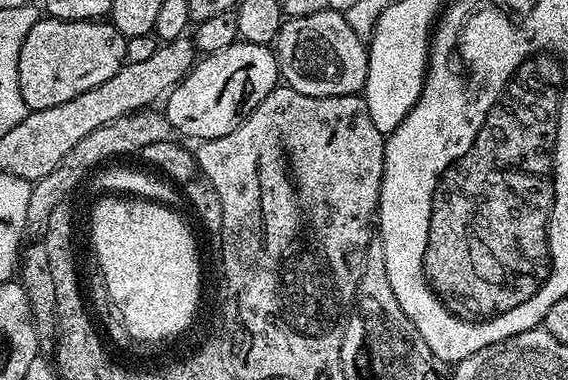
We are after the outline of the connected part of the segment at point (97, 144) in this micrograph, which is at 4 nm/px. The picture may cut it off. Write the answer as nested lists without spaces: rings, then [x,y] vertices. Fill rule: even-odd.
[[[152,108],[137,110],[136,113],[127,114],[118,120],[110,120],[110,124],[102,124],[102,128],[94,128],[94,132],[90,132],[90,136],[84,137],[62,159],[62,164],[58,164],[58,168],[54,168],[54,172],[50,172],[50,176],[42,176],[33,183],[30,200],[28,200],[30,213],[27,219],[27,229],[36,230],[36,232],[43,231],[44,226],[50,220],[50,212],[54,212],[54,206],[61,200],[61,195],[64,195],[64,192],[70,188],[80,187],[97,167],[119,159],[119,154],[124,154],[127,150],[143,152],[150,144],[169,141],[170,135],[173,133],[172,126],[163,113],[156,111],[155,114],[154,111],[155,109]]]

